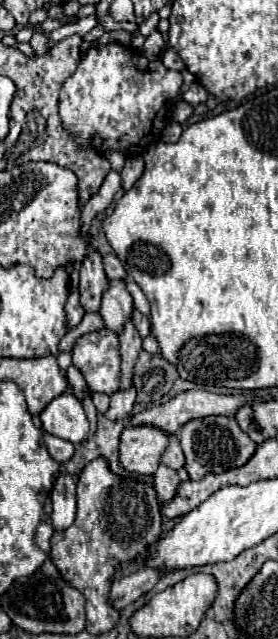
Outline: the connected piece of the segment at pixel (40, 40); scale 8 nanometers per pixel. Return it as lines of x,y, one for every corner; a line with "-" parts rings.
33,32
33,38
31,38
29,44
33,46
33,50
35,50
37,56
41,56
41,54
47,52
47,48
45,48
45,44
47,44
47,36
41,34
41,32

